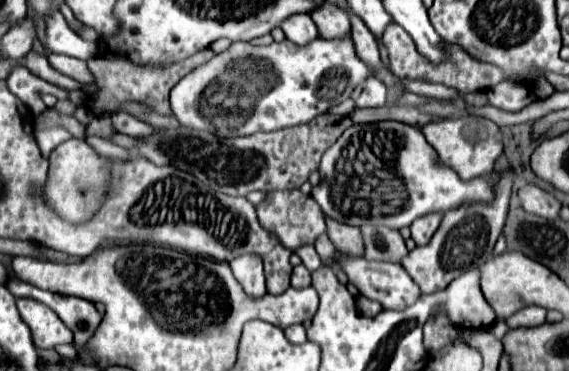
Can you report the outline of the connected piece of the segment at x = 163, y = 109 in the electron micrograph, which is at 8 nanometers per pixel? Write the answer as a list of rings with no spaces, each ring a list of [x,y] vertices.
[[[203,49],[191,57],[187,57],[185,61],[181,63],[175,63],[167,69],[155,69],[155,67],[143,67],[143,65],[133,65],[131,61],[127,59],[113,59],[113,61],[107,61],[107,59],[101,59],[101,57],[95,57],[91,61],[87,61],[87,69],[91,69],[91,75],[95,77],[95,85],[97,85],[97,93],[95,97],[91,99],[91,105],[89,107],[93,113],[97,115],[113,115],[119,111],[119,107],[123,103],[145,103],[151,111],[159,113],[159,115],[167,115],[171,117],[171,107],[169,107],[169,89],[181,79],[185,77],[191,69],[195,69],[197,65],[203,65],[207,61],[211,61],[215,57],[215,53],[211,49]]]

